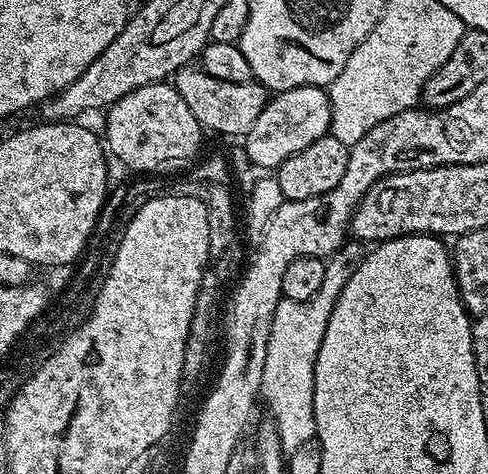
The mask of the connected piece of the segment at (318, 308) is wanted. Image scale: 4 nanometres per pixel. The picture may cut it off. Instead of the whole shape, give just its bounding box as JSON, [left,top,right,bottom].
[260,238,370,456]

